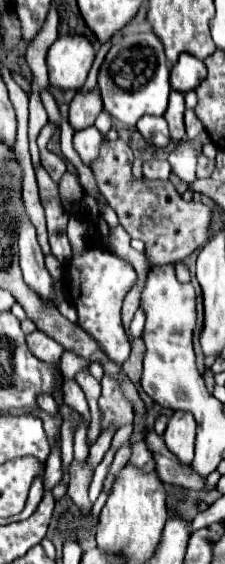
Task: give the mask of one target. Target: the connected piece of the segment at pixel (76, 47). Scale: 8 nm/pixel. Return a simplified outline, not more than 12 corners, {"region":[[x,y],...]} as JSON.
{"region":[[82,34],[50,46],[50,84],[84,86],[96,50]]}

